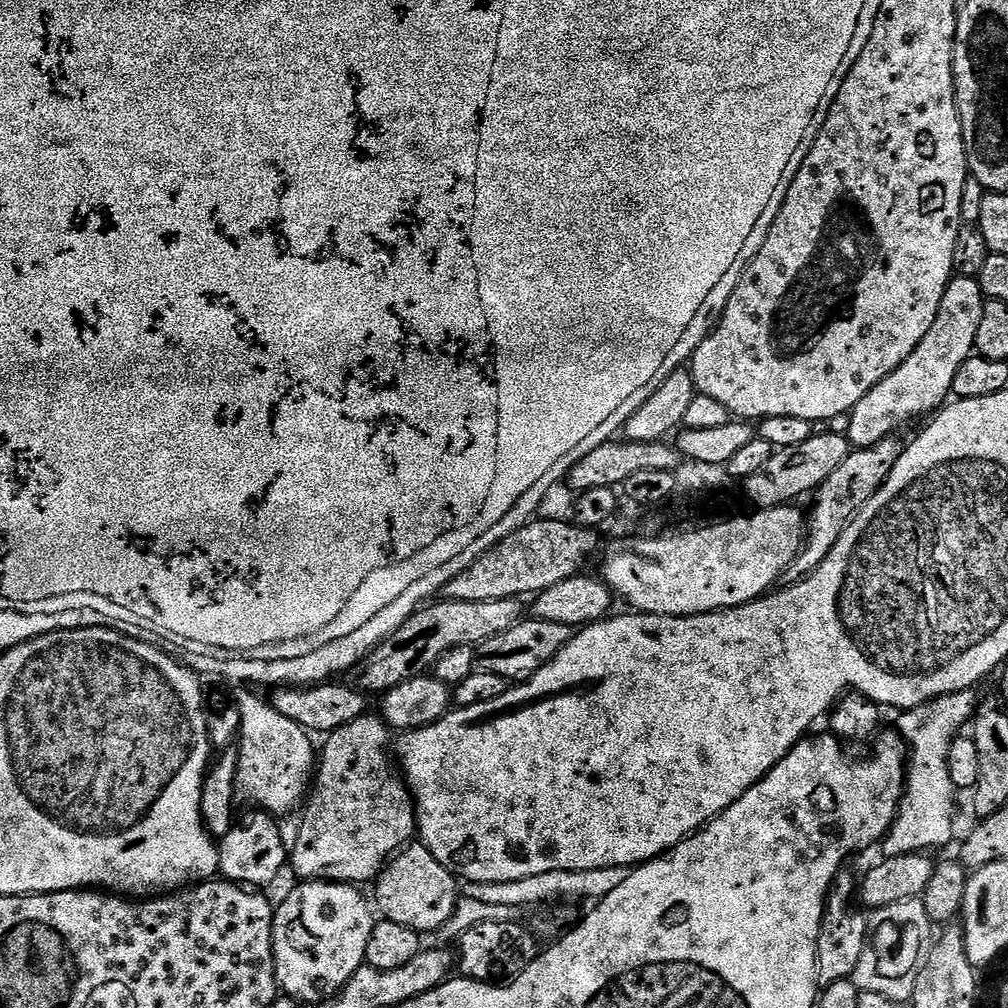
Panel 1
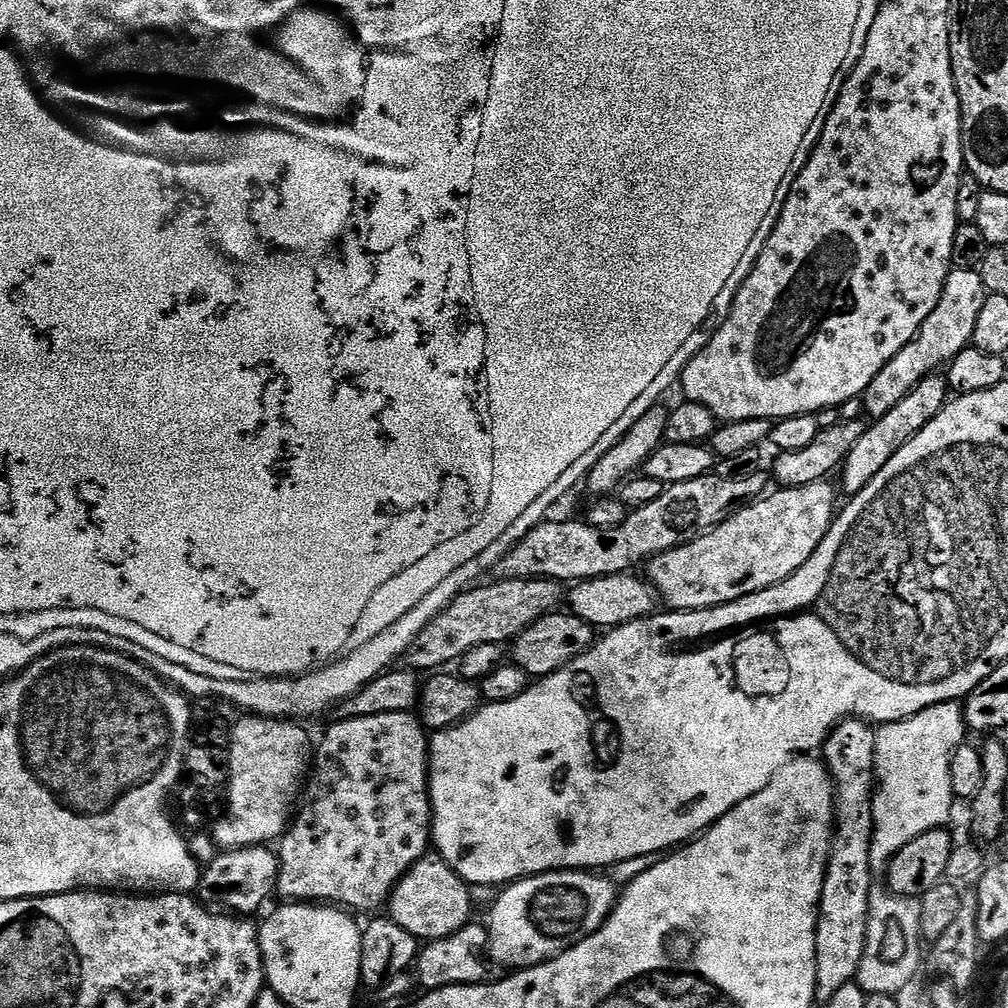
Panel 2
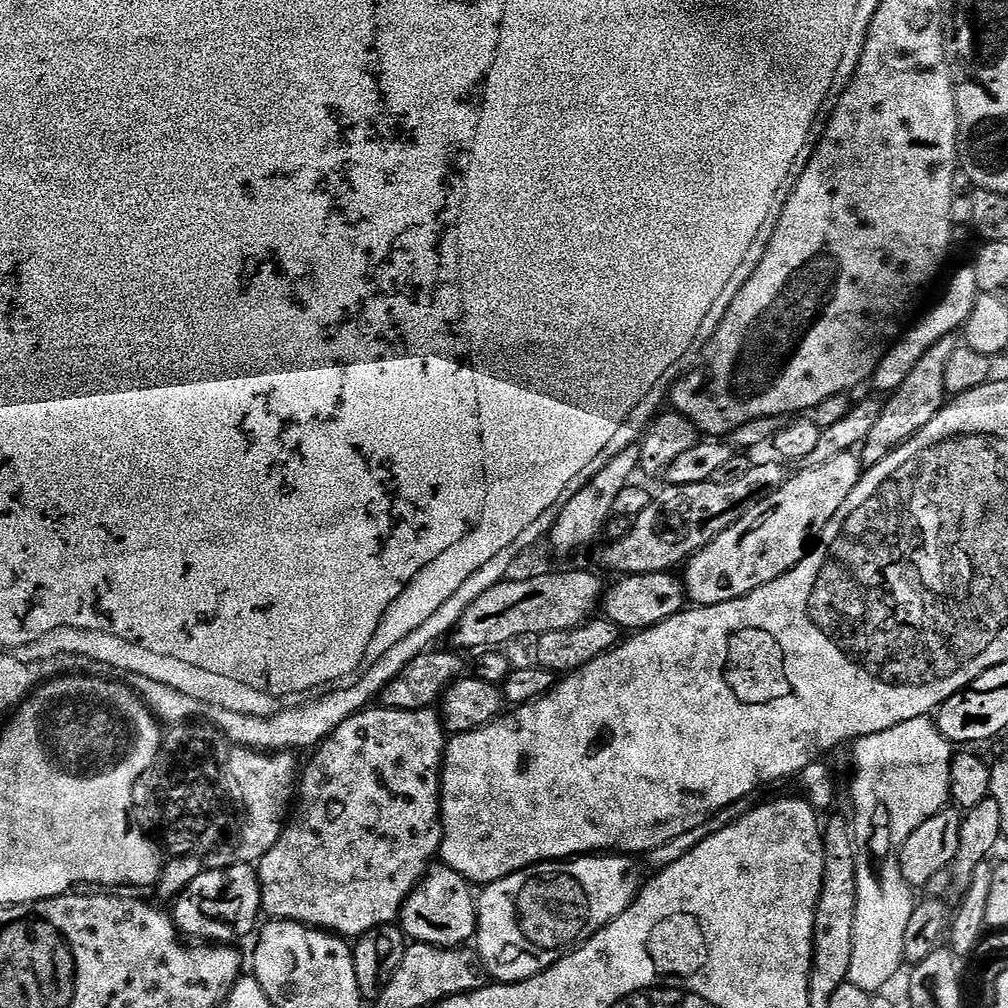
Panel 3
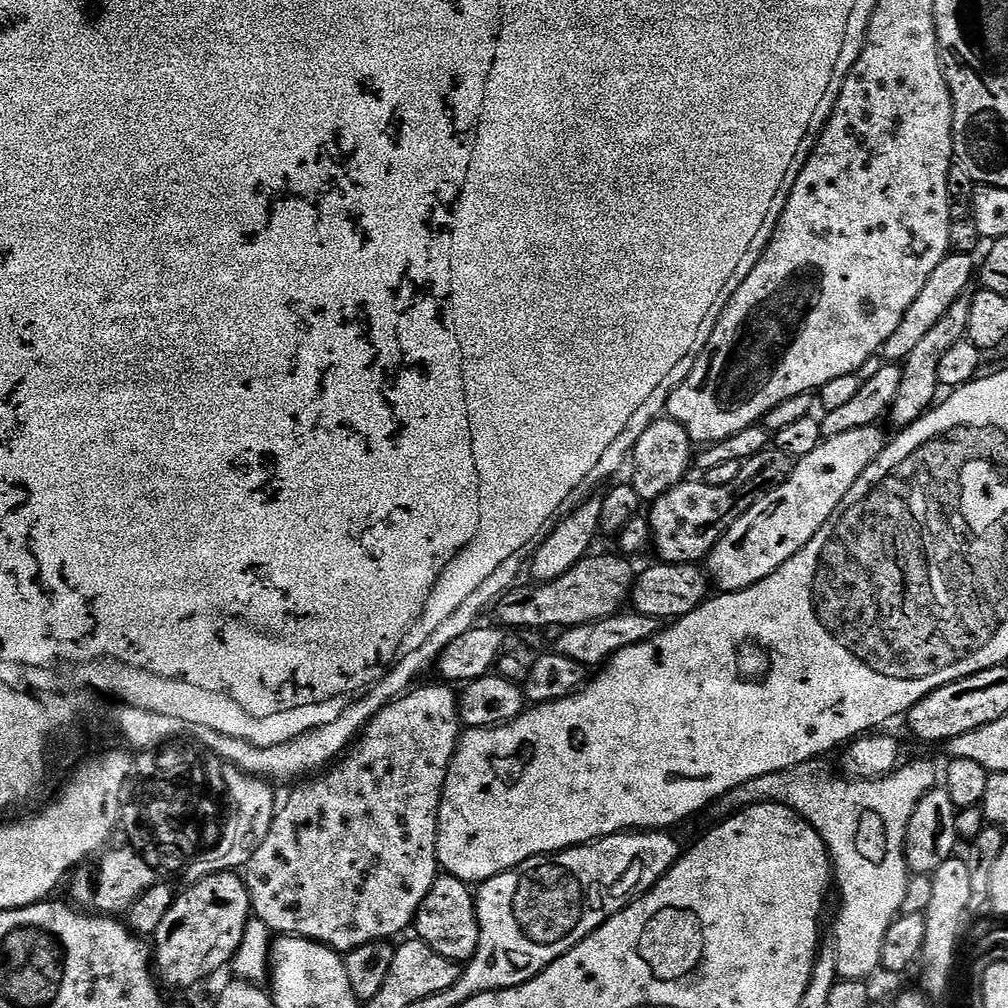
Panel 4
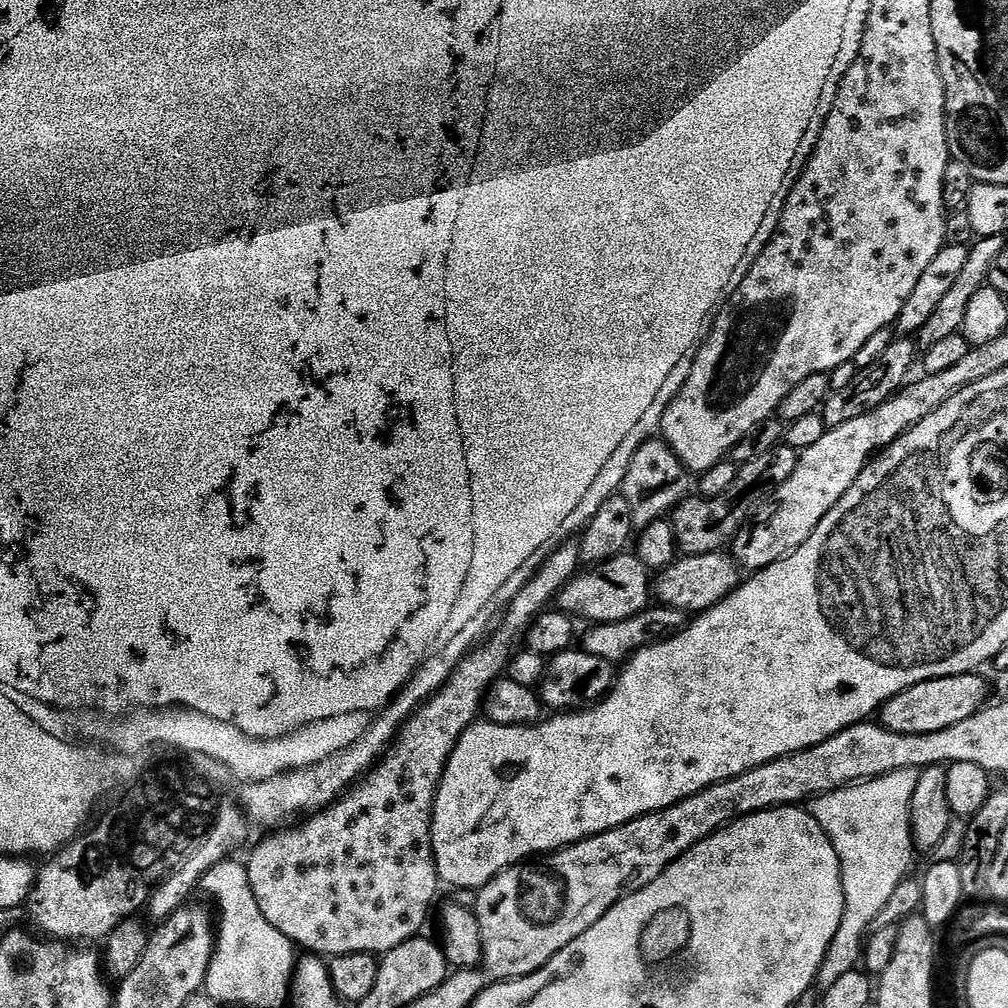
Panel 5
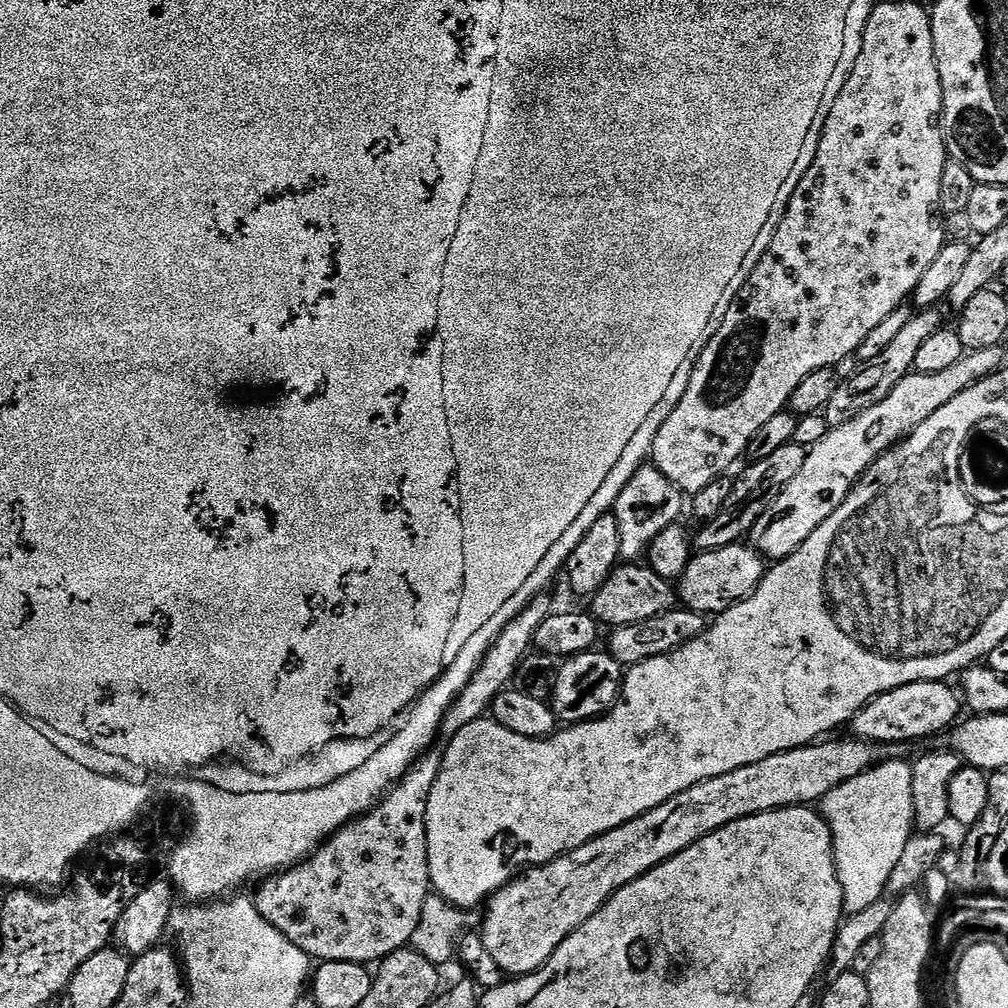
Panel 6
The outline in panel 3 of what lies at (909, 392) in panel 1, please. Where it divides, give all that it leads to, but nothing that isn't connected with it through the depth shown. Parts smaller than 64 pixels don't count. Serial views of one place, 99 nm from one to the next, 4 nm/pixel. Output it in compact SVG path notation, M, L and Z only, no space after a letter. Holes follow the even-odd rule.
M968 266L968 268L958 269L949 278L944 293L933 302L932 309L904 337L901 335L880 357L880 362L870 377L870 384L873 384L878 391L884 392L883 394L896 392L898 386L902 386L902 382L906 382L910 370L914 370L914 366L918 366L922 354L926 354L926 350L930 350L930 346L934 346L934 342L942 342L942 338L959 333L963 329L964 323L970 318L970 310L974 310L974 302L979 298L980 293L975 267Z

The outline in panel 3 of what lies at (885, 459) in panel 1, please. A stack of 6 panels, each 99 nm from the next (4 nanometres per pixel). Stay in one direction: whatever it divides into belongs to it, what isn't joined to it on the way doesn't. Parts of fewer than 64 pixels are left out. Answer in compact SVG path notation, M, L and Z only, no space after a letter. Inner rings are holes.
M953 334L942 338L942 342L934 342L926 354L922 354L922 359L918 361L918 366L910 370L910 375L898 390L891 393L883 401L884 409L878 417L878 422L871 427L870 434L865 438L858 455L865 465L871 466L882 462L896 448L901 448L926 422L930 422L944 409L948 391L946 390L946 361L950 359L950 354L954 354L956 348L961 347L962 340L959 335Z

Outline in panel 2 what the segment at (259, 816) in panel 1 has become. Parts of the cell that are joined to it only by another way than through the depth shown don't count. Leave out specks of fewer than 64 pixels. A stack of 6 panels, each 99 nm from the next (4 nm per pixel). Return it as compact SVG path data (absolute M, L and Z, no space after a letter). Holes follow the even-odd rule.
M257 845L221 851L201 873L199 899L208 904L216 902L215 905L242 916L253 915L275 891L279 857L270 849L267 845Z

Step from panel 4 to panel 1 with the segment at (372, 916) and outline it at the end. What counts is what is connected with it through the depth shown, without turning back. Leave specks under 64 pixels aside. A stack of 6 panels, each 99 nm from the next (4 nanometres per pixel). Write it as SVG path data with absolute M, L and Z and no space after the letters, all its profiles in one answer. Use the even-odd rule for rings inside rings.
M365 714L359 716L354 722L342 726L338 730L327 733L328 740L318 752L318 767L315 769L314 783L306 796L306 803L303 805L304 817L300 820L300 833L296 836L296 841L290 844L290 868L297 872L301 881L327 880L334 883L351 884L355 886L364 886L364 883L375 881L379 876L385 864L417 835L416 831L416 808L412 799L411 792L408 791L408 785L401 773L398 771L397 761L394 759L393 744L394 736L388 725L384 723L379 715Z

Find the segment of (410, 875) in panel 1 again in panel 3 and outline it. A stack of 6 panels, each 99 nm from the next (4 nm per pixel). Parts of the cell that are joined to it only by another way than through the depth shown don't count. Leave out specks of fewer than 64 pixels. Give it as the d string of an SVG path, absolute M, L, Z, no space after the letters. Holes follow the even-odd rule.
M440 862L429 867L420 879L419 884L406 898L400 911L399 927L403 928L404 935L409 941L418 944L432 944L435 948L459 948L467 945L476 935L476 906L477 897L472 896L473 885L462 874L458 874L447 864Z

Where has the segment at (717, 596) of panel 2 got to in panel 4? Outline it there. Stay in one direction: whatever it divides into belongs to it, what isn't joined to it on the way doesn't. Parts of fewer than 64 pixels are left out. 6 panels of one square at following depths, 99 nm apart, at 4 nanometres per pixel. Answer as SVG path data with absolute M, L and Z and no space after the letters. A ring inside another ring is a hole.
M873 426L829 436L821 442L818 450L814 450L814 454L799 457L795 461L796 469L793 470L792 477L785 484L784 481L777 483L774 490L765 491L760 499L751 505L746 515L736 520L732 529L712 549L706 561L711 583L715 587L717 584L720 592L740 592L777 572L783 564L790 562L790 558L794 558L794 554L802 551L811 540L817 539L825 531L829 521L841 511L845 501L853 495L852 487L860 484L860 475L884 453L886 438L880 430Z

